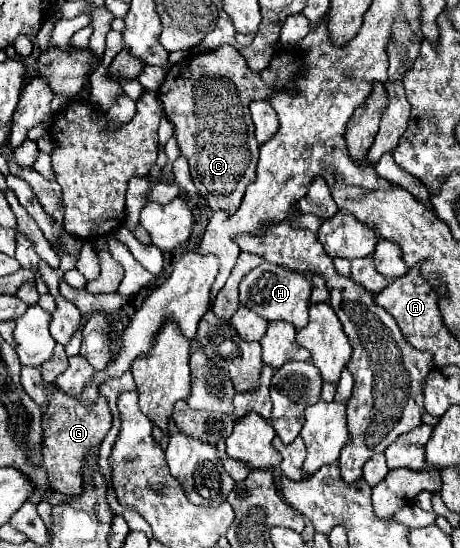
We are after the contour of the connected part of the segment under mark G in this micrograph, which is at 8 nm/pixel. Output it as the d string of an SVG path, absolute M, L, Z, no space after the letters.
M55 391L43 415L43 467L47 469L47 477L51 487L57 493L77 497L85 491L83 485L83 463L85 457L97 449L111 429L113 415L107 407L107 399L99 395L95 405L83 405L77 397L67 397L63 391Z

